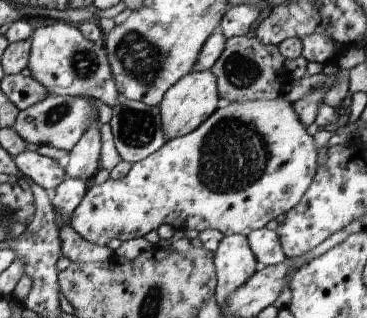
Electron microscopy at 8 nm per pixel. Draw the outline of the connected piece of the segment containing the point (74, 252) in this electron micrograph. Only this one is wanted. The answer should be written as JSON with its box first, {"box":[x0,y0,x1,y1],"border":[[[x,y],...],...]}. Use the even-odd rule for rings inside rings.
{"box":[60,224,114,263],"border":[[[69,224],[60,229],[60,255],[71,263],[105,262],[114,252],[107,246],[98,246],[83,239]]]}

